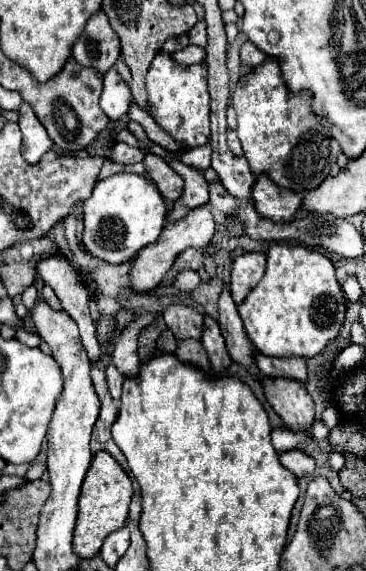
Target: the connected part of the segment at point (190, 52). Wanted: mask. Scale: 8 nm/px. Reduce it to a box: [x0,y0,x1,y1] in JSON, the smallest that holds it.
[170,45,206,67]

